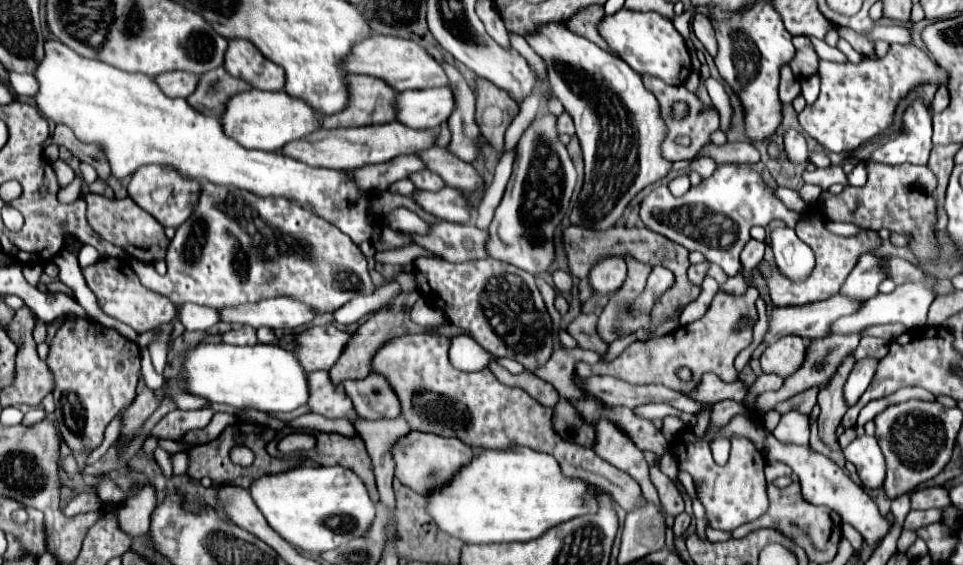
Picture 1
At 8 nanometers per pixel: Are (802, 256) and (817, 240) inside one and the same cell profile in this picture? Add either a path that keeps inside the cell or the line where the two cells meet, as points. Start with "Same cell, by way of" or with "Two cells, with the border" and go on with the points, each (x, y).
Two cells, with the border (776, 266), (792, 282), (806, 281), (815, 268), (816, 257), (813, 250), (804, 241), (799, 239), (794, 229)

